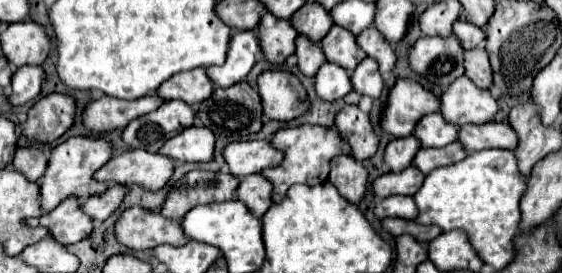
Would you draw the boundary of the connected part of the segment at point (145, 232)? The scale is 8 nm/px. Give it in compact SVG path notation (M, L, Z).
M139 205L123 211L121 219L117 221L115 235L123 245L131 249L153 249L161 243L187 243L181 221L167 219L159 211L153 213Z

